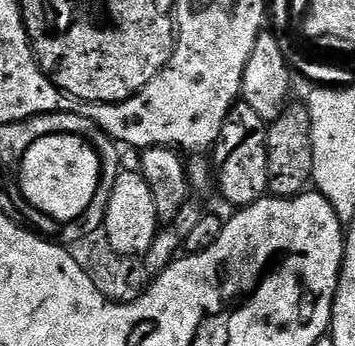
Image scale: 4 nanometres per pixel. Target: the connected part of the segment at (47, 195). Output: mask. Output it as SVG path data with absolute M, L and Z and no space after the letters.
M53 133L33 142L21 161L19 188L44 217L70 222L84 215L97 194L103 177L99 150L90 139L73 133Z

